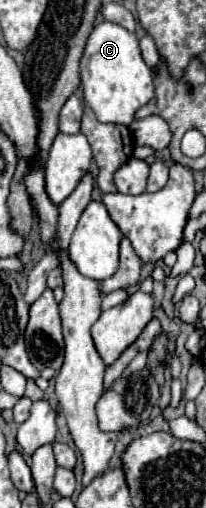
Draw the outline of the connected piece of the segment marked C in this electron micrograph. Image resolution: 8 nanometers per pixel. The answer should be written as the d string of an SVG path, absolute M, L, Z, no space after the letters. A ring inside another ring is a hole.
M101 22L93 28L83 58L81 58L81 86L87 106L95 112L99 122L125 124L135 118L135 112L153 98L151 68L143 62L139 40L133 32L113 22Z

